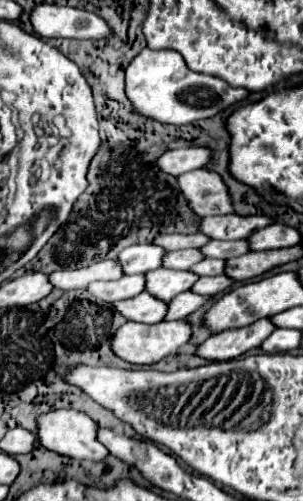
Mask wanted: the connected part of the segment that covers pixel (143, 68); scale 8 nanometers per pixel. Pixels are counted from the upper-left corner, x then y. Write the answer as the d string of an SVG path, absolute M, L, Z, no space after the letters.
M141 50L125 70L125 94L133 110L161 124L191 124L201 118L211 118L235 102L247 98L247 90L233 88L227 82L209 74L191 72L185 60L175 50Z

